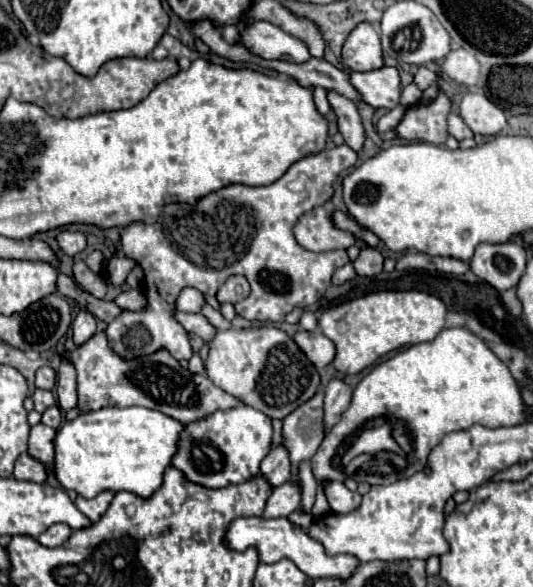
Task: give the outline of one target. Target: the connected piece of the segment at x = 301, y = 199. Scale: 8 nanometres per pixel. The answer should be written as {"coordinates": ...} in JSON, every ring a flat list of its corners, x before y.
{"coordinates":[[339,145,333,149,325,149,321,153,309,155,299,159,289,167,289,171,277,179,271,185,265,187,247,187,247,185,229,185,219,191,209,193,207,197,199,199,195,207,177,203,167,205,155,225,145,223,133,223,123,229,121,233,121,245,123,253,131,259,135,259,145,273,145,297,147,307,139,311,121,311,117,319,113,319,107,325,107,339,115,353,119,353,125,359,139,357,139,355,151,355,157,349,167,349,175,359,189,359,193,355,187,331,175,321,175,299,183,287,197,287,205,295,215,295,217,289,227,281,231,275,243,275,251,283,251,295,235,305,237,315,249,319,249,321,261,321,261,323,277,323,283,321,285,315,301,305,313,305,317,303,327,287,331,285,331,275,335,269,349,263,349,257,345,251,325,251,325,253,313,253,303,249,295,237,293,237,293,225,297,219,311,211,313,207,323,205,333,195,333,181,337,175,345,169,351,169,357,161,357,153,351,151,347,145]]}

